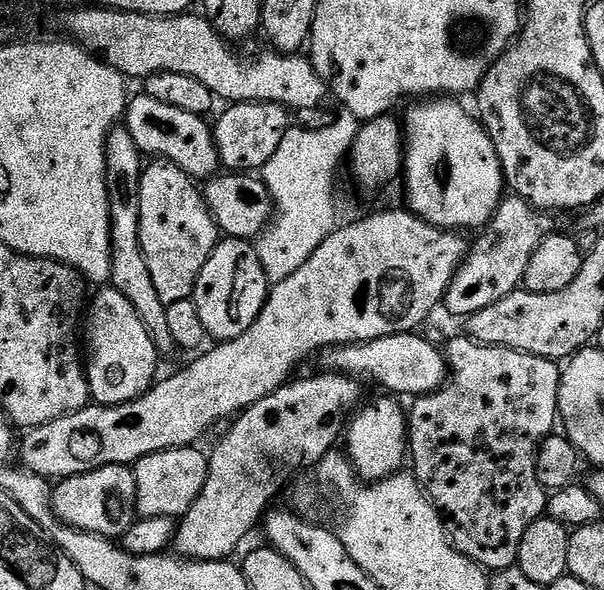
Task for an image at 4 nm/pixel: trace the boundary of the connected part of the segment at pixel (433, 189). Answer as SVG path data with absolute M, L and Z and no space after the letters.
M428 97L413 103L402 115L406 128L402 180L408 194L407 210L446 231L469 233L487 227L506 195L504 171L494 141L479 118L455 98Z

